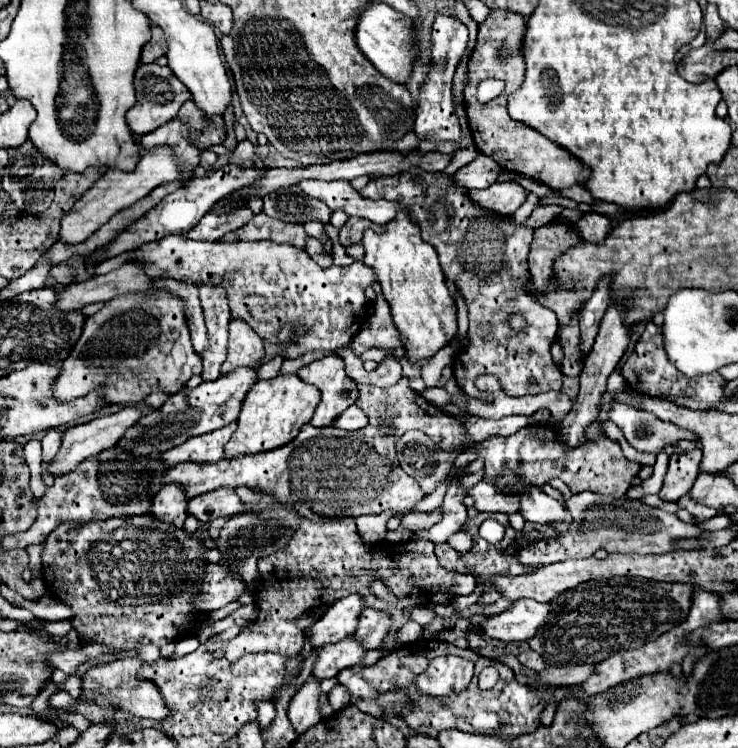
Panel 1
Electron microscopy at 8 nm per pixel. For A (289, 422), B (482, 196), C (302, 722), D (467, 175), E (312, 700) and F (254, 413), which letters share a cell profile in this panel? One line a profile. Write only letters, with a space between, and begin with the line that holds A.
A F
B
C E
D

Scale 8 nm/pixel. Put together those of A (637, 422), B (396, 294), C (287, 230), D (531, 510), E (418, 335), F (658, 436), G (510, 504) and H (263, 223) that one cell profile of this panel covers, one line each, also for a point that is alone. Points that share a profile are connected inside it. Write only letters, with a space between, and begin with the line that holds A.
A F
B E
C H
D
G

